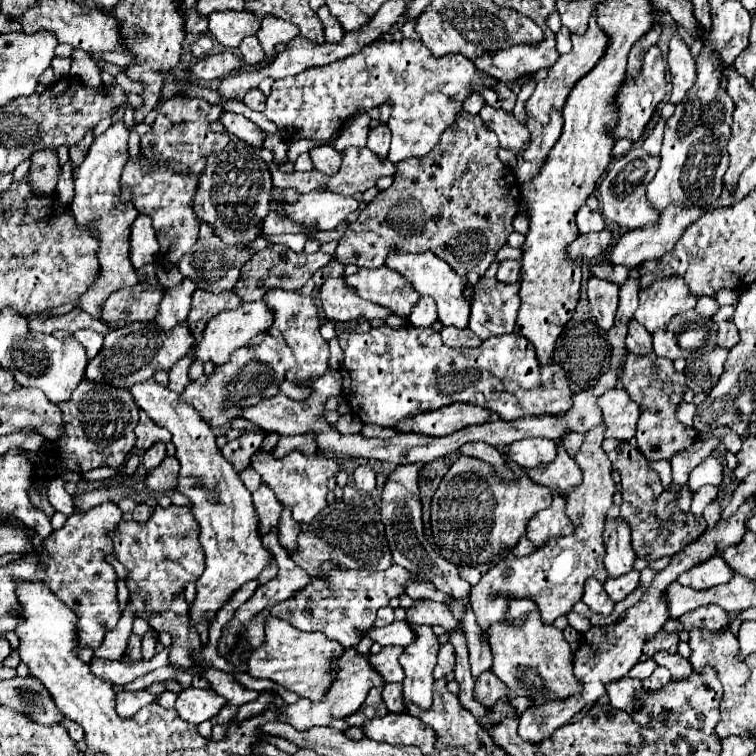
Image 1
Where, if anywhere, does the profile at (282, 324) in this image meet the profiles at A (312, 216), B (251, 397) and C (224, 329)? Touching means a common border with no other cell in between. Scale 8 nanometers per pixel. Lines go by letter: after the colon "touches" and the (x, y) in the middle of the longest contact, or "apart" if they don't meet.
A: apart
B: touches (289, 349)
C: touches (272, 313)

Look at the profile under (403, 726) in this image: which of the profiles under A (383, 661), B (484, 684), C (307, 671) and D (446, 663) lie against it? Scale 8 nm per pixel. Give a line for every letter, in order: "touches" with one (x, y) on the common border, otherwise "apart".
A: apart
B: apart
C: apart
D: apart

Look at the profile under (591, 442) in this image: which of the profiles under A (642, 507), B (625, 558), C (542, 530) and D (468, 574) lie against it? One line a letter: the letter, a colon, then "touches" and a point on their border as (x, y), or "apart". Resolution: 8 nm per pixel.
A: touches (606, 454)
B: touches (605, 550)
C: touches (569, 521)
D: touches (484, 574)

